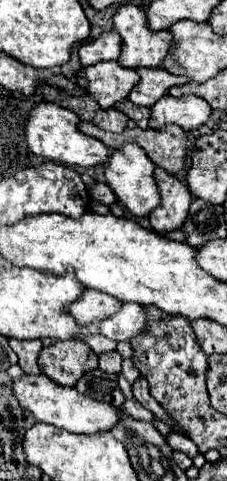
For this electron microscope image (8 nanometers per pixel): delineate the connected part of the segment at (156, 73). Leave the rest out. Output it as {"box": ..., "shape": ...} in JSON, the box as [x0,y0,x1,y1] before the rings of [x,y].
{"box":[129,67,189,107],"shape":[[[141,67],[137,69],[139,73],[139,83],[133,87],[133,91],[129,93],[129,99],[135,103],[135,105],[143,105],[143,107],[151,107],[153,103],[157,103],[163,95],[167,95],[167,89],[169,87],[175,87],[175,85],[185,85],[189,79],[185,77],[177,77],[177,75],[171,75],[169,71],[157,67]]]}

